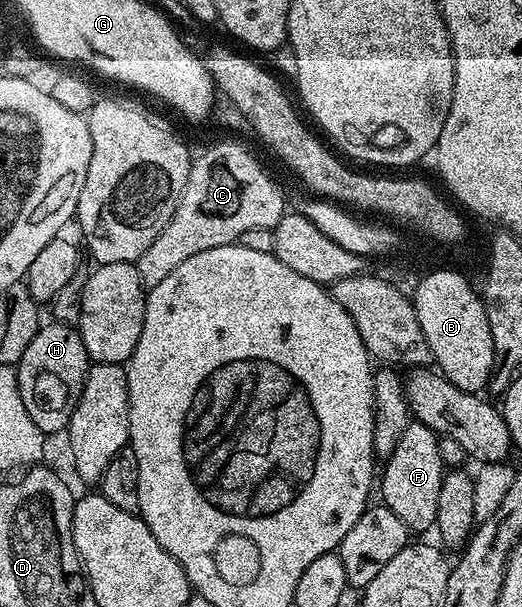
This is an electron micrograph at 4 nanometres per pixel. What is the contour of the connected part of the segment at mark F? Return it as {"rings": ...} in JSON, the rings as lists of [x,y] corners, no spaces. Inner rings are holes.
{"rings":[[[412,420],[405,428],[401,441],[397,448],[393,448],[393,456],[385,459],[384,468],[381,470],[381,482],[383,478],[382,505],[388,506],[400,520],[407,525],[408,531],[431,530],[437,520],[437,500],[441,493],[441,480],[445,473],[445,467],[439,451],[440,435],[435,434],[425,424]]]}

